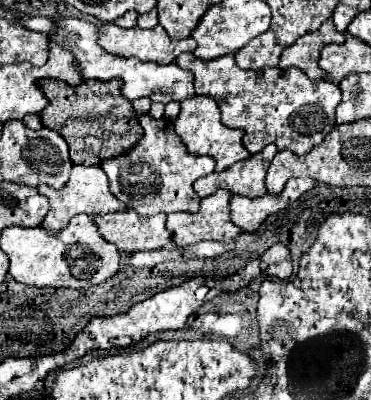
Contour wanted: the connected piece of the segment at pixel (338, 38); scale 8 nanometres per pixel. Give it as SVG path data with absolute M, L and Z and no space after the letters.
M326 20L316 32L310 32L308 36L302 36L300 40L296 40L296 44L288 46L284 50L284 56L280 56L278 66L280 68L296 66L304 70L312 80L324 80L324 72L320 72L318 68L318 58L320 58L322 48L332 42L342 44L344 34L334 28L332 20Z

